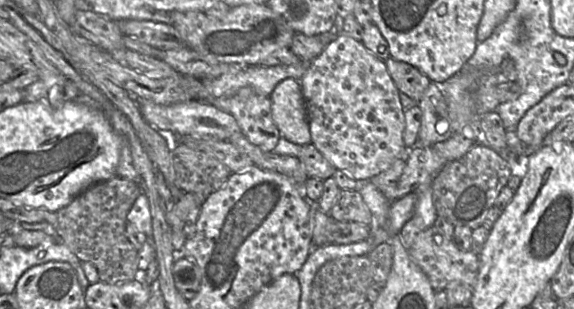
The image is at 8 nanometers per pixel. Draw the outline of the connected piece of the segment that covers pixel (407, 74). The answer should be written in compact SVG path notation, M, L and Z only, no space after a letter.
M392 57L384 62L398 90L411 99L420 101L431 83L430 79L409 63L395 60Z

